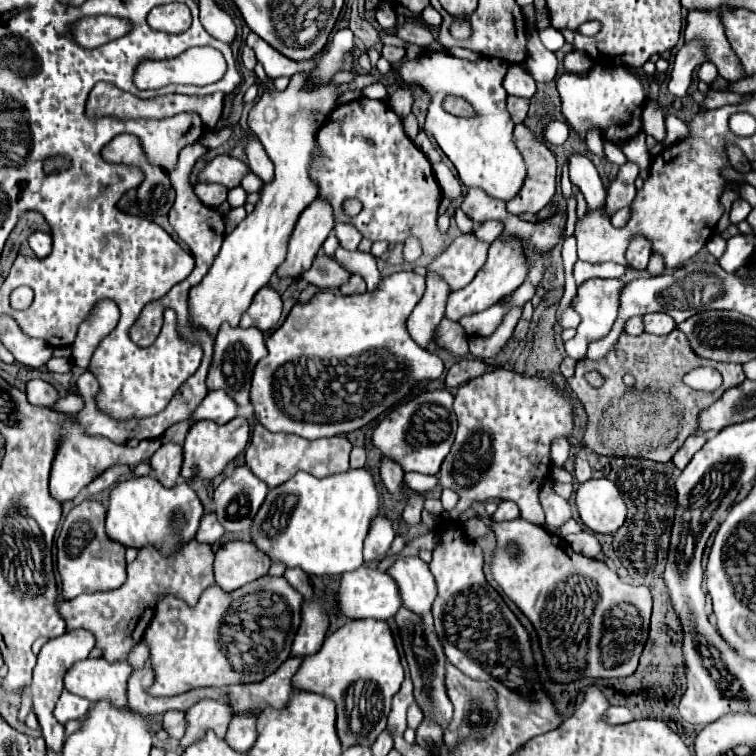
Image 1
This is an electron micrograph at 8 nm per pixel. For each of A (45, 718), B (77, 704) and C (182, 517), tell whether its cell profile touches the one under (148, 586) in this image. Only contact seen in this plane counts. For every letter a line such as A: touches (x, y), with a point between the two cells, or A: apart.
A: touches (84, 629)
B: apart
C: touches (163, 553)

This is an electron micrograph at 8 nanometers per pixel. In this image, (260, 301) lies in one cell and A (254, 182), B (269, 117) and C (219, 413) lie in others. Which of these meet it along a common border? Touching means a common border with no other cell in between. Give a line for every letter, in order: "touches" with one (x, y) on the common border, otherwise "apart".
A: apart
B: touches (251, 301)
C: apart

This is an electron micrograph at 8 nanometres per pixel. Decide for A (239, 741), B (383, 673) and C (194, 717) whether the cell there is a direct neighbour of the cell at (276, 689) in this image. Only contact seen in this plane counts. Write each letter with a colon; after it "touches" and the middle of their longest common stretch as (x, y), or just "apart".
A: touches (245, 712)
B: touches (294, 674)
C: touches (230, 705)

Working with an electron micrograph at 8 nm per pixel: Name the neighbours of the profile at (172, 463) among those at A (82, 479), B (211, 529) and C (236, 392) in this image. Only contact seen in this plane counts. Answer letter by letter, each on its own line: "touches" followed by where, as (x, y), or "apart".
A: touches (154, 452)
B: apart
C: apart

